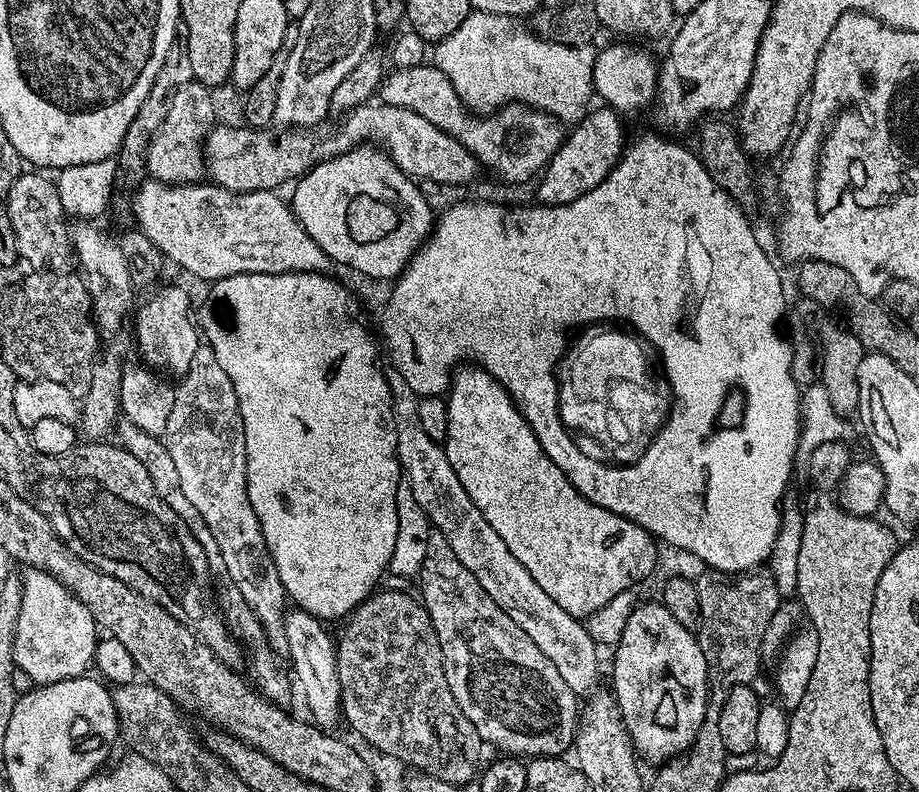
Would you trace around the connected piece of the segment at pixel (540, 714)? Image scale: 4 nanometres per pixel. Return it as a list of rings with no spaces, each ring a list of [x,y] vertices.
[[[435,530],[426,542],[426,558],[418,583],[423,606],[435,617],[437,629],[440,629],[442,658],[450,694],[454,694],[454,702],[458,702],[462,714],[466,714],[474,730],[478,730],[481,741],[485,745],[493,744],[504,751],[501,753],[516,758],[563,757],[563,752],[573,747],[576,738],[577,693],[566,686],[554,662],[550,662],[550,658],[538,650],[538,646],[534,646],[530,634],[515,624],[514,618],[510,618],[510,614],[506,614],[502,606],[498,606],[498,602],[494,602],[494,598],[482,590],[478,578],[474,578],[474,574],[470,574],[470,570],[458,562],[454,550],[450,550],[450,542],[446,542],[446,538]]]

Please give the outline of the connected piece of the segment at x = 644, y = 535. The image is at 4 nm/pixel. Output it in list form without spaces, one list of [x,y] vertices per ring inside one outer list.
[[[457,367],[446,393],[446,399],[448,402],[448,437],[442,442],[442,447],[450,466],[454,466],[454,474],[458,474],[458,482],[462,482],[466,494],[470,494],[474,506],[478,506],[478,510],[482,510],[482,518],[486,518],[486,522],[490,522],[490,526],[494,526],[494,530],[498,530],[502,542],[506,542],[506,546],[510,546],[510,554],[514,554],[514,558],[518,558],[518,562],[522,562],[522,566],[526,566],[526,570],[530,570],[534,582],[538,582],[538,586],[542,586],[542,590],[546,590],[546,594],[550,594],[550,598],[554,598],[554,602],[558,602],[558,606],[562,606],[562,610],[566,610],[566,614],[587,618],[595,611],[602,610],[618,594],[631,589],[635,585],[635,580],[644,580],[655,570],[658,544],[654,537],[642,526],[638,526],[634,522],[590,502],[582,494],[578,494],[578,490],[574,490],[574,486],[566,478],[566,474],[562,474],[562,470],[558,470],[558,466],[554,466],[554,462],[550,462],[550,458],[546,458],[542,446],[538,446],[538,438],[534,438],[534,430],[530,430],[530,426],[524,421],[508,391],[485,368]]]

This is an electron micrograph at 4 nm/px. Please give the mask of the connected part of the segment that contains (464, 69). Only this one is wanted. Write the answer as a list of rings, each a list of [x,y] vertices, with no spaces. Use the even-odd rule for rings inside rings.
[[[475,10],[468,13],[466,22],[446,39],[435,45],[434,66],[450,78],[458,98],[477,114],[491,114],[505,104],[526,104],[539,112],[549,112],[565,125],[572,126],[584,119],[589,111],[588,103],[594,100],[592,75],[597,49],[592,44],[559,44],[523,28],[515,16],[499,16]]]

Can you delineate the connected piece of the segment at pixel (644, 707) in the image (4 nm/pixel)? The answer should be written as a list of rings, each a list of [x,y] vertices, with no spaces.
[[[640,602],[629,614],[614,652],[610,691],[618,702],[632,745],[653,766],[673,760],[694,742],[710,699],[706,658],[693,629],[682,626],[663,602]]]

